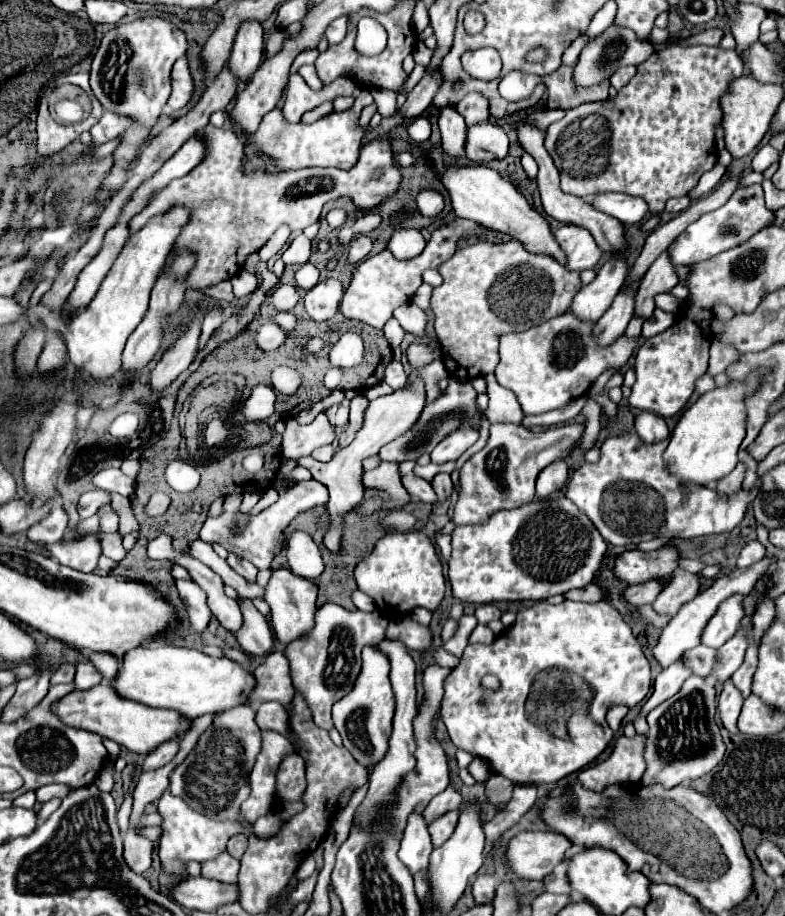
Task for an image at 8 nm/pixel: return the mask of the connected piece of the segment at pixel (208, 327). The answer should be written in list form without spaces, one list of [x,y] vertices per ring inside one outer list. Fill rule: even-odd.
[[[214,307],[214,309],[204,317],[204,321],[202,321],[202,335],[200,335],[200,349],[198,349],[198,351],[204,349],[204,345],[208,343],[208,339],[210,339],[212,333],[214,333],[214,329],[220,327],[222,321],[224,321],[224,317],[222,317],[222,313],[220,313],[218,307]]]

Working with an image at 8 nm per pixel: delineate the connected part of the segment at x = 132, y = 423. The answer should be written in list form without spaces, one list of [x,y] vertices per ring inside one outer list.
[[[122,413],[114,419],[110,427],[110,435],[114,437],[130,437],[138,429],[138,415],[134,413]]]

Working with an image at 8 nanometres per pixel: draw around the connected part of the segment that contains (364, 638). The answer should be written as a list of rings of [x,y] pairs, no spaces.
[[[324,603],[316,613],[316,625],[310,635],[286,645],[284,655],[290,663],[290,677],[294,689],[304,697],[308,709],[312,711],[314,723],[322,729],[332,729],[330,707],[342,699],[360,671],[362,659],[360,651],[364,645],[380,643],[386,637],[388,619],[376,609],[372,613],[364,611],[346,611],[336,603]]]

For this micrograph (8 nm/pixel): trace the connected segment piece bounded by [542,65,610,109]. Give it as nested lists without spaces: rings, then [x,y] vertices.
[[[562,65],[558,71],[546,75],[542,79],[548,89],[548,107],[550,109],[568,109],[586,101],[604,101],[608,99],[610,81],[600,83],[598,87],[590,87],[590,91],[576,89],[572,83],[572,67]]]

